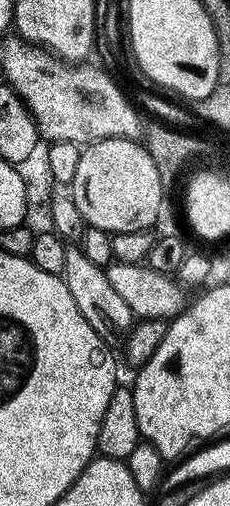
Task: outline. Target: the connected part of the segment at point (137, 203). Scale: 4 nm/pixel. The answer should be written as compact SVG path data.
M123 136L95 140L82 147L71 193L86 225L108 234L140 232L153 226L149 224L156 222L163 197L159 173L146 145Z

